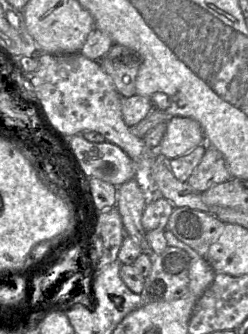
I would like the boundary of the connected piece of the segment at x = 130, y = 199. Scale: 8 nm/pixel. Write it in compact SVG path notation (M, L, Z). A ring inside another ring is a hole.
M135 178L117 187L117 203L115 206L120 213L125 235L135 239L142 252L151 253L146 231L141 221L146 204L146 193Z

